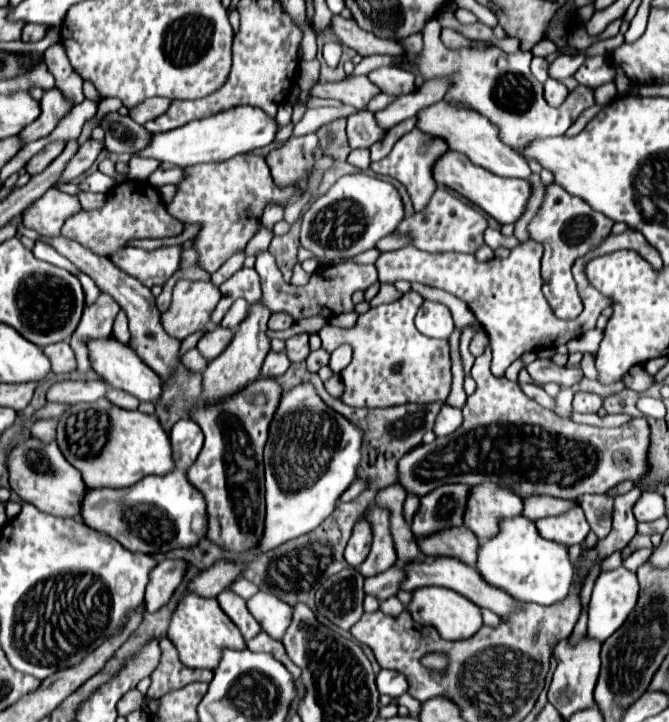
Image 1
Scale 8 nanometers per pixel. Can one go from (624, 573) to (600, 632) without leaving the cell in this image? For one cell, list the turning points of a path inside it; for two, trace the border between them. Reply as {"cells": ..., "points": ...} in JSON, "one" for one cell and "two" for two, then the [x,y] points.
{"cells":"one","points":[[617,587],[601,595]]}

